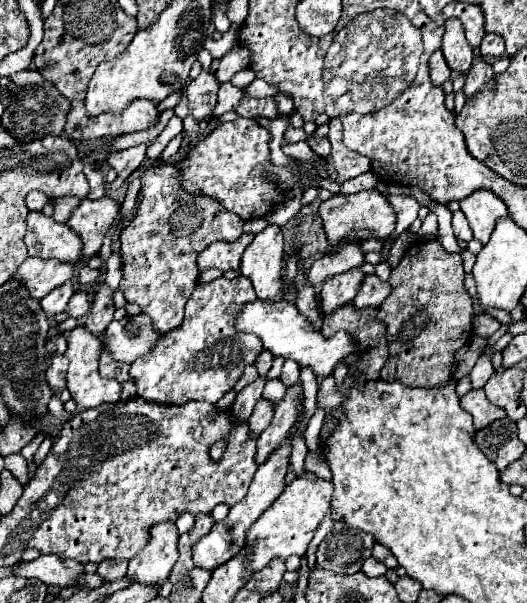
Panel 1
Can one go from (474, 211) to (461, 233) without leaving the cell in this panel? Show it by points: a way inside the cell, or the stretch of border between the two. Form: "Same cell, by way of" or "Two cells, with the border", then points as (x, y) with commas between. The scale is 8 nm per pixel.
Two cells, with the border (460, 209), (462, 210), (464, 216), (466, 216), (468, 222), (470, 223), (470, 228), (473, 232), (473, 237)

